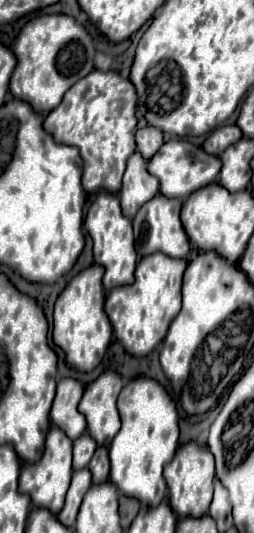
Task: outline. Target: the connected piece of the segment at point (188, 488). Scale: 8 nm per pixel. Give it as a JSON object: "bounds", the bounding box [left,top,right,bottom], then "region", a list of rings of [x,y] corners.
{"bounds":[165,441,215,517],"region":[[[189,441],[181,445],[165,467],[165,481],[169,487],[169,503],[177,517],[201,517],[207,513],[211,497],[213,497],[213,477],[215,477],[215,465],[213,465],[213,455],[205,445],[199,445],[195,441]]]}

